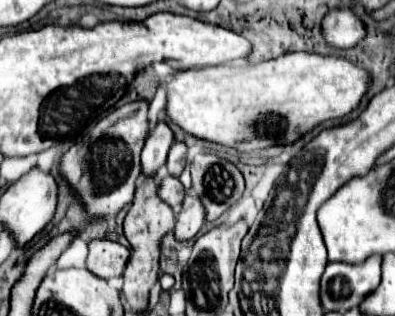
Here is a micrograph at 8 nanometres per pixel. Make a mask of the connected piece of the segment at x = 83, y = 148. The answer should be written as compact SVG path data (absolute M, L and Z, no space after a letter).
M137 100L113 110L61 158L61 174L85 204L89 218L117 216L119 210L133 200L135 184L141 178L139 156L149 130L147 112L147 100Z

